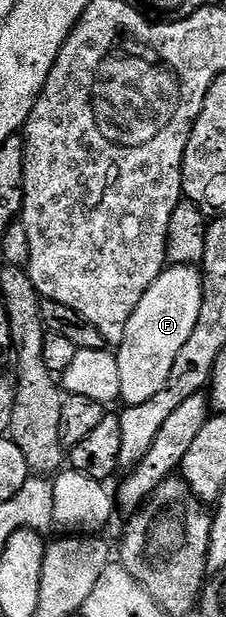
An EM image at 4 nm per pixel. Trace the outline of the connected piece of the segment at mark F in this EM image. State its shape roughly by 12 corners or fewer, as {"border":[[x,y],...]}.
{"border":[[169,266],[115,352],[120,399],[150,401],[198,325],[204,280]]}

